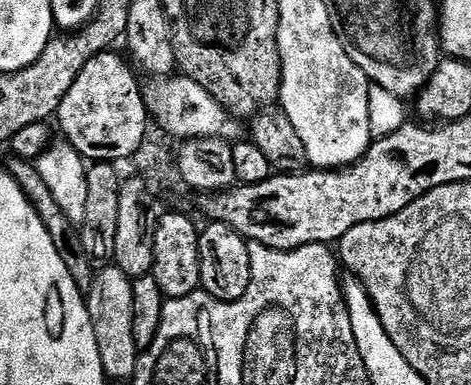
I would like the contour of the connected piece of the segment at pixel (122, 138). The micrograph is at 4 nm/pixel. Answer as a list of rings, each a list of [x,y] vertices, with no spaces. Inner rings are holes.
[[[117,51],[97,53],[87,63],[87,67],[79,71],[79,79],[75,79],[71,91],[67,91],[61,108],[55,114],[56,120],[61,120],[61,129],[65,132],[64,140],[74,145],[86,162],[112,163],[135,155],[144,142],[145,134],[151,129],[150,114],[145,105],[146,94],[133,74],[134,66],[130,65],[117,54]]]

